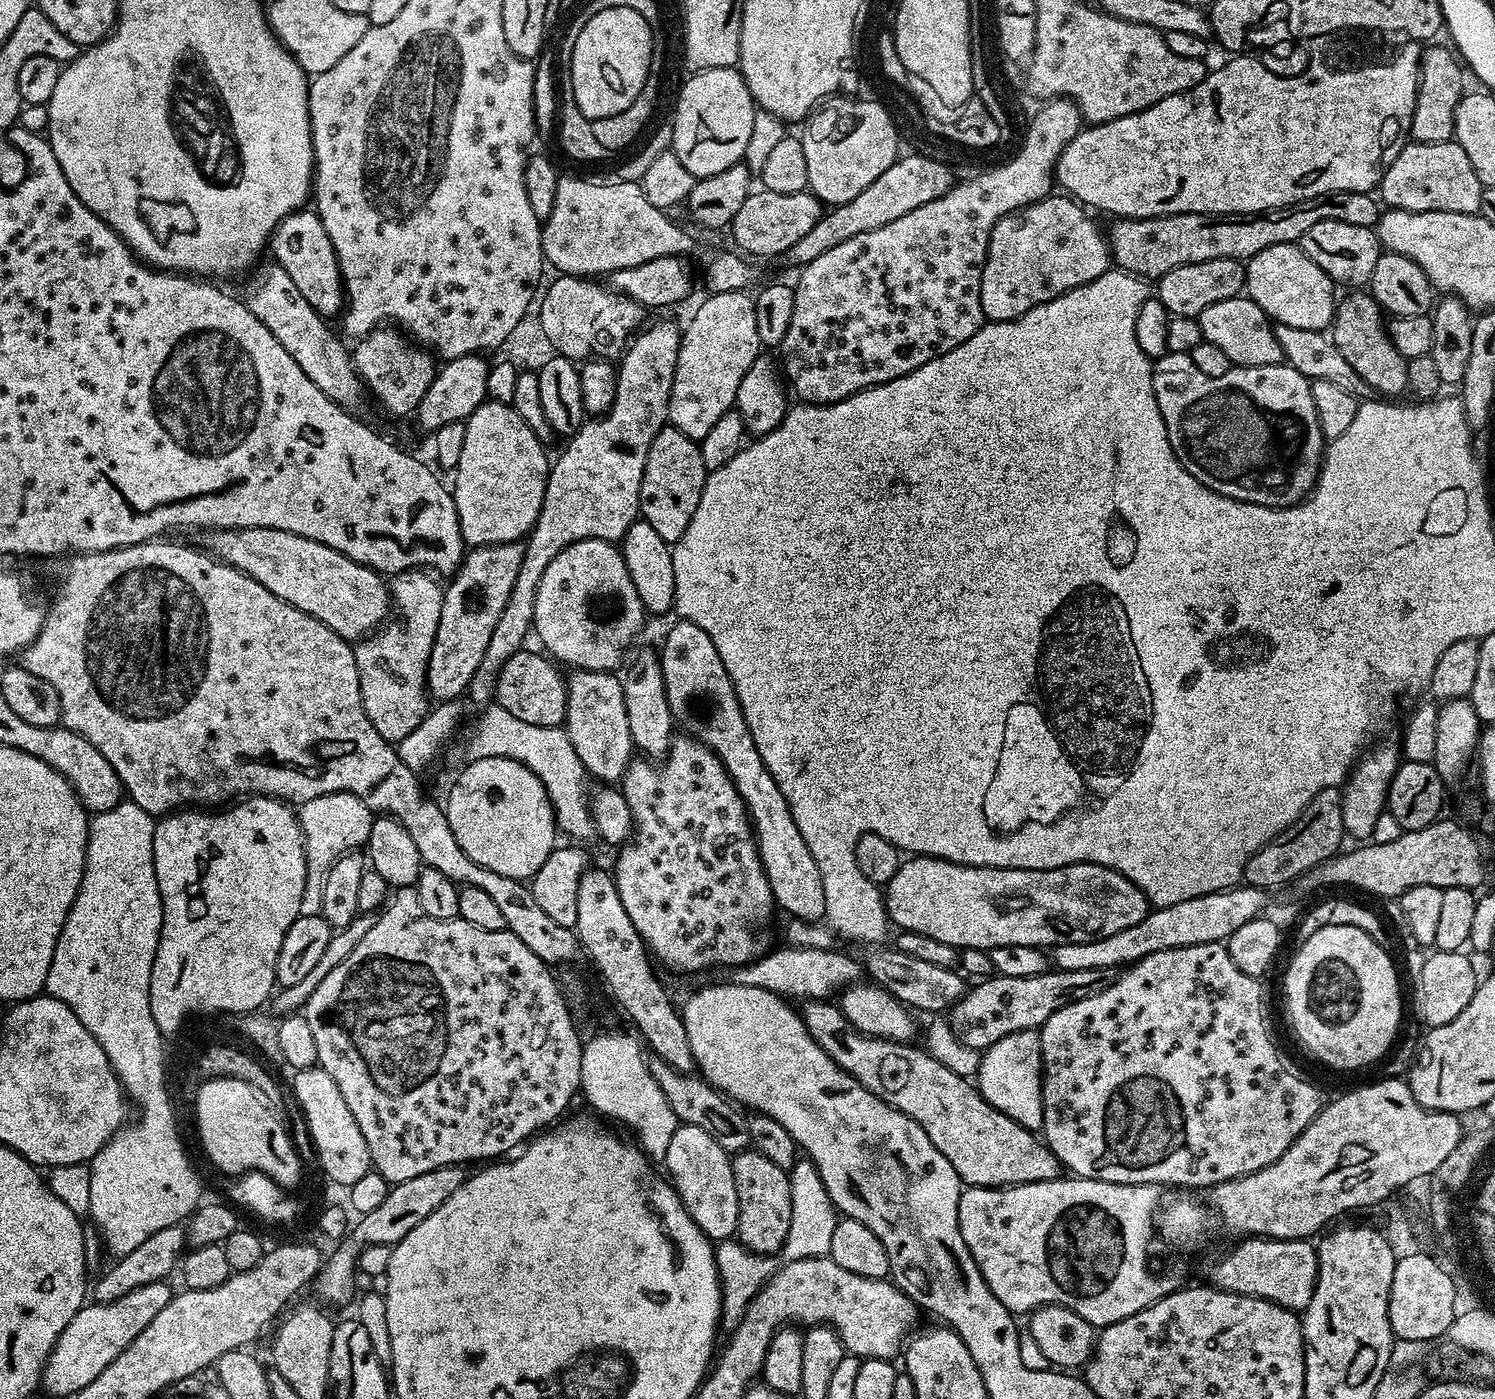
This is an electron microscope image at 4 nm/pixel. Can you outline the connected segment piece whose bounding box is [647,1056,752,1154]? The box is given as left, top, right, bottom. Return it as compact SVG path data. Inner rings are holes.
M652 1056L647 1061L647 1067L654 1082L661 1087L670 1104L670 1109L674 1110L680 1124L698 1126L701 1130L706 1130L706 1134L710 1134L710 1138L714 1138L714 1142L718 1142L718 1146L722 1146L722 1150L726 1150L730 1154L743 1152L751 1145L748 1116L723 1092L712 1087L699 1075L674 1070L674 1066L670 1066L657 1056Z

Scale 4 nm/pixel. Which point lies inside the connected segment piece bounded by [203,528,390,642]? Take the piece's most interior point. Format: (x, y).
(352, 599)

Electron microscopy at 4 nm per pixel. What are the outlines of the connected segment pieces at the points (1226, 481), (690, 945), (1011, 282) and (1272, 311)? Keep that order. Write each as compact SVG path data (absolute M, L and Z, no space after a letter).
M1169 351L1166 355L1159 356L1153 363L1152 385L1154 386L1154 398L1158 402L1158 410L1166 422L1166 434L1170 438L1170 446L1176 457L1182 462L1182 466L1194 478L1198 478L1198 482L1202 482L1202 486L1206 486L1226 498L1234 498L1247 504L1257 504L1267 508L1290 508L1311 497L1312 490L1316 487L1316 480L1320 477L1320 466L1324 462L1326 433L1319 424L1319 412L1315 408L1312 397L1312 385L1308 377L1298 374L1298 370L1291 363L1283 362L1253 368L1234 366L1229 372L1222 374L1222 378L1210 378L1210 374L1202 374L1202 370L1198 370L1198 366L1194 366L1189 353Z
M677 735L668 748L668 755L664 757L661 764L647 758L632 759L628 764L628 769L624 772L623 780L619 781L618 787L626 798L626 806L630 806L634 835L619 849L621 852L620 857L616 860L616 868L614 867L614 879L618 898L622 898L622 906L626 906L626 914L630 914L630 922L634 922L634 930L638 930L649 953L659 963L661 960L666 967L673 968L676 972L700 972L703 968L732 970L741 964L750 964L767 953L770 948L768 936L760 931L763 930L764 923L771 918L772 912L774 913L770 882L766 878L764 867L760 861L760 851L752 831L748 807L744 805L744 799L738 794L726 766L716 757L716 753L691 735Z
M1049 194L1025 208L1017 208L994 226L980 283L985 321L1027 316L1034 306L1050 302L1109 271L1110 249L1102 228L1100 232L1087 216L1085 205L1067 194L1056 195Z
M1296 244L1270 246L1254 254L1246 264L1246 292L1272 322L1285 324L1289 330L1324 332L1332 323L1338 303L1337 285Z

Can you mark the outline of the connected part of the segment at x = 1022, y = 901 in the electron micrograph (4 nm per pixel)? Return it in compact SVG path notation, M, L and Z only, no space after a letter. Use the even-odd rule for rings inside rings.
M913 855L905 859L883 889L888 919L897 929L938 938L957 950L1034 946L1051 950L1066 942L1090 942L1126 926L1142 922L1150 910L1144 892L1120 872L1101 864L1067 864L1061 868L991 868L943 860L937 856Z

